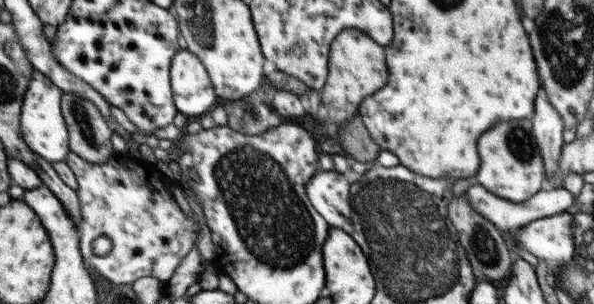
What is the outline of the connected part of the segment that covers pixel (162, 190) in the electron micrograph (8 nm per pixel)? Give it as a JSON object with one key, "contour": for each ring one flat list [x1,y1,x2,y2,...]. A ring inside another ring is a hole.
{"contour":[[128,151,110,157,106,163,90,163,69,152,65,162,78,183,82,225,82,257,114,285,133,284,145,277,166,282,174,275,180,261,196,246,199,224,196,214,186,215,180,196,170,193,173,182,164,177,152,163,132,157],[106,236,112,240,112,251,104,257,92,253,92,241]]}

